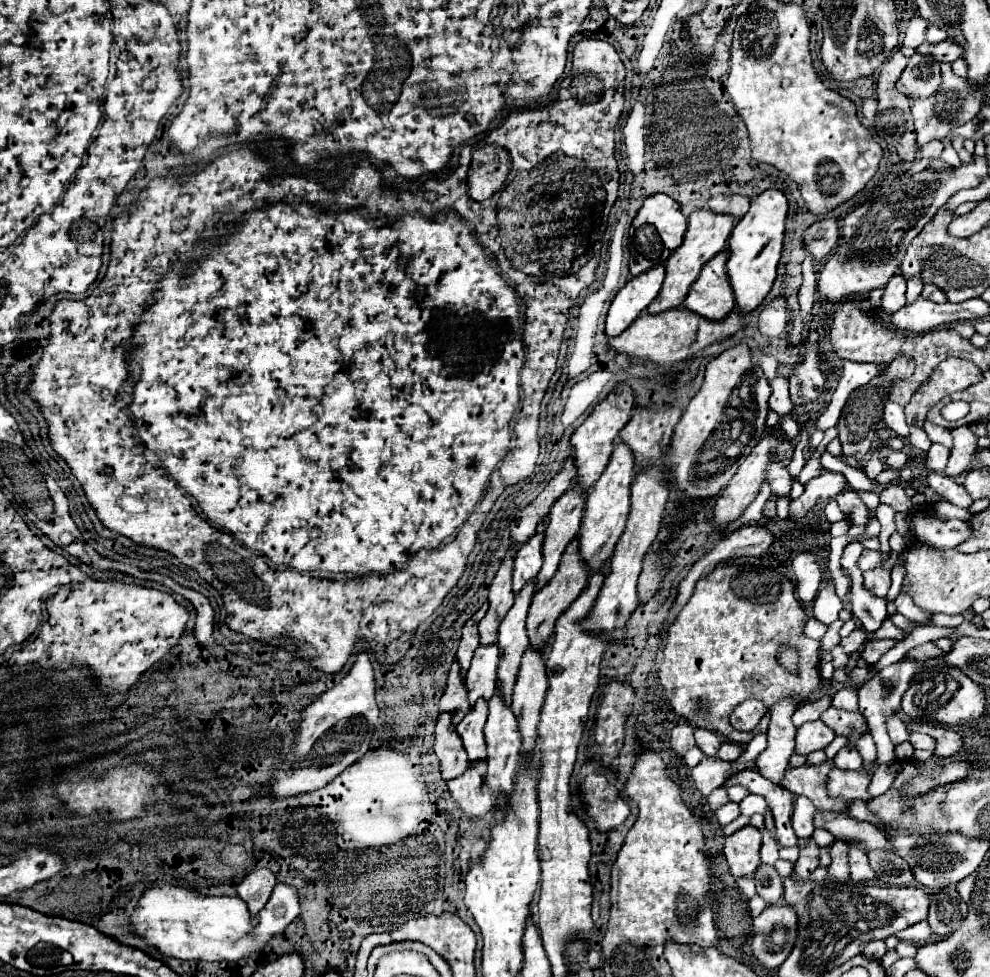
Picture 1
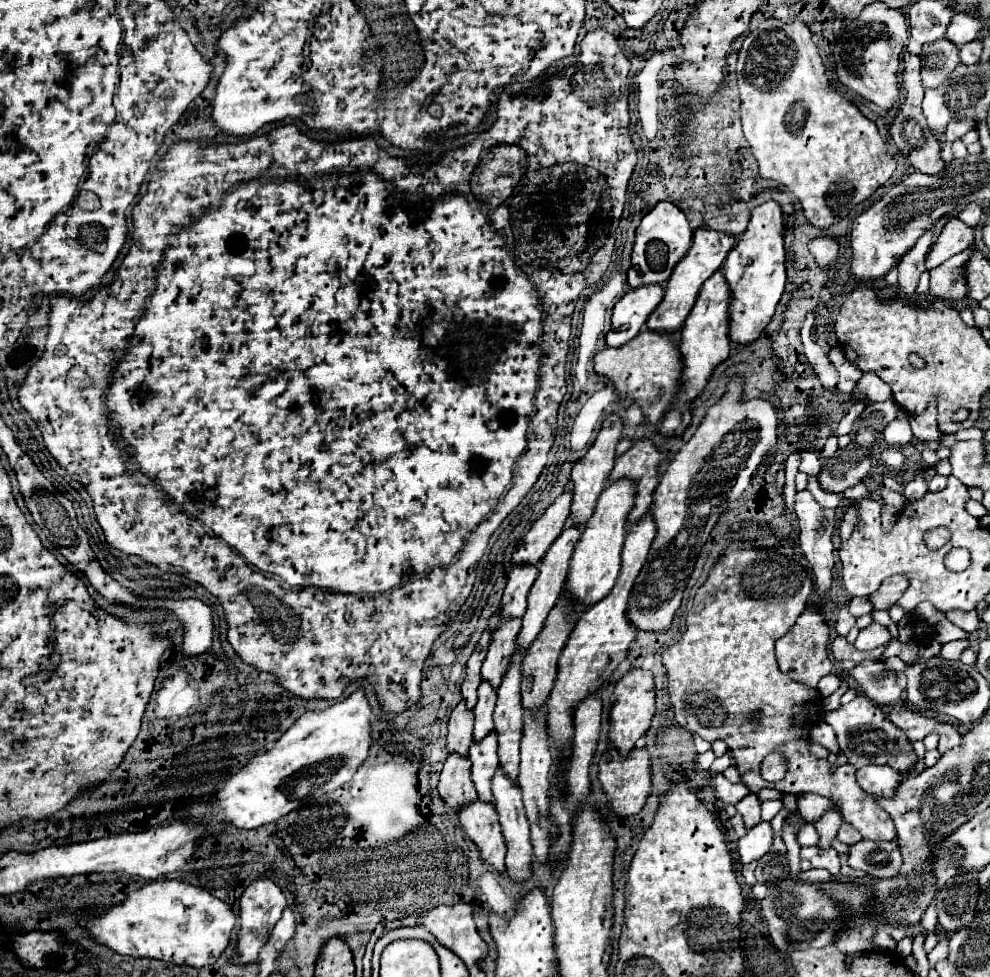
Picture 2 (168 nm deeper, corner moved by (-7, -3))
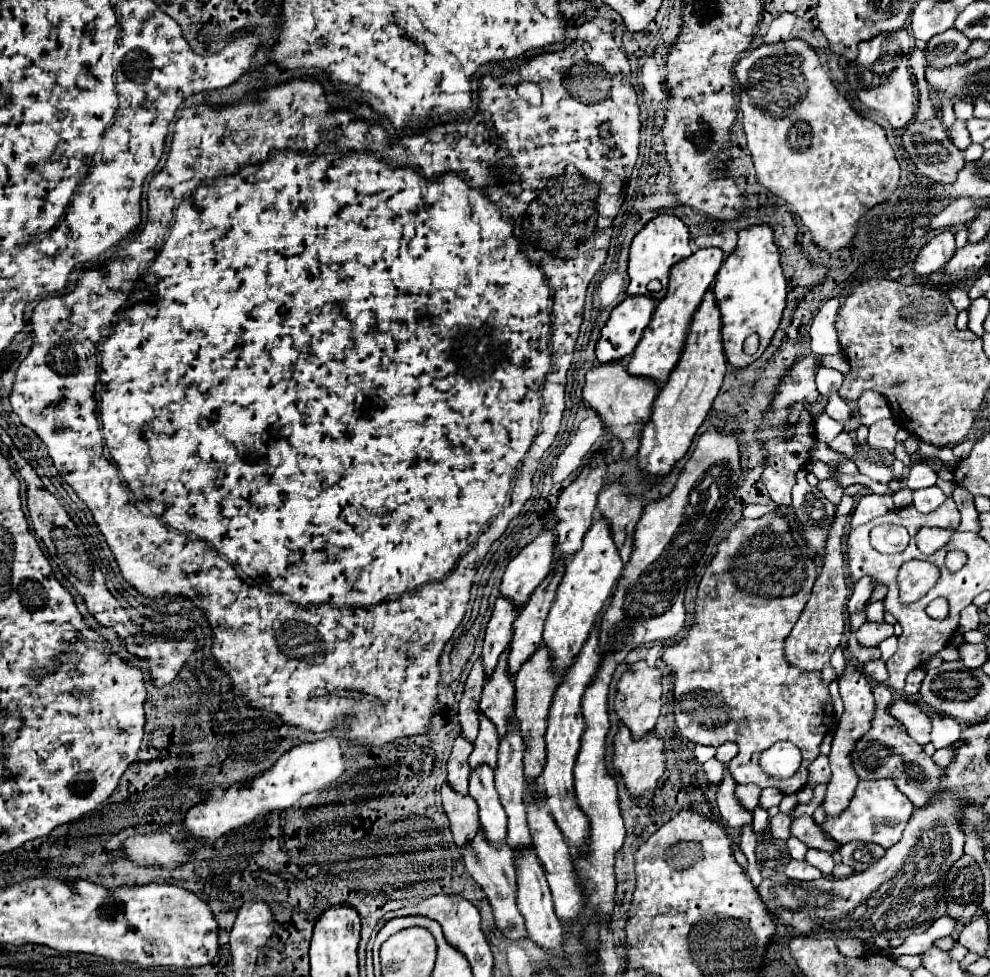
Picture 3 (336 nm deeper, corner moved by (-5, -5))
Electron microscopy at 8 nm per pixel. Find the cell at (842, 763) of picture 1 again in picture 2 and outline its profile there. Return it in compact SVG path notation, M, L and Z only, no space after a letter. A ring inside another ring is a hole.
M859 694L853 702L843 704L833 712L827 712L825 722L829 726L833 726L833 730L837 734L837 740L839 740L841 752L847 756L849 764L855 766L855 768L863 768L863 766L869 766L869 764L887 764L893 770L905 772L919 760L913 754L911 742L907 740L905 732L899 730L885 716L885 712L875 702L865 698L863 694Z

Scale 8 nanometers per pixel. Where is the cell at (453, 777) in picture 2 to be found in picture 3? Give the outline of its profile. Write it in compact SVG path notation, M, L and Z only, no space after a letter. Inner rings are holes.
M447 784L441 788L443 808L451 820L451 832L457 846L465 846L475 838L479 830L479 816L477 806L471 800L471 796L461 796L455 790L451 790Z

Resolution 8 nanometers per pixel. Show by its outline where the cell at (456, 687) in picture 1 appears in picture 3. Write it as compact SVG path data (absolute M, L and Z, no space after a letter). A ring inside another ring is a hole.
M459 736L455 740L455 746L453 746L453 752L449 756L449 764L447 764L447 784L459 792L459 794L467 794L467 784L469 784L469 774L471 774L471 768L469 768L469 754L473 750L473 744L467 742L463 736Z

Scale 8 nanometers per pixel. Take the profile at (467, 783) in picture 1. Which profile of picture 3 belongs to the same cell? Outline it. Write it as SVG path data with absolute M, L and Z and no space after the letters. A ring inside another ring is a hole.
M479 832L477 838L473 838L467 846L463 846L463 858L465 858L467 872L485 892L485 896L493 908L497 930L503 932L503 936L507 936L509 940L527 938L523 916L519 914L519 908L515 906L515 866L513 866L511 848L507 848L507 844L503 844L501 848L495 848L491 842L485 840L483 832Z

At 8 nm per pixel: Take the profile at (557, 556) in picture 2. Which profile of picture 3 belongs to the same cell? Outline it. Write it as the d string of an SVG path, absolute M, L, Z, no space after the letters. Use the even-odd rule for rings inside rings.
M557 562L553 574L547 576L531 594L527 606L513 622L513 640L509 644L509 658L507 658L507 672L513 676L519 668L535 654L535 650L543 644L543 622L547 618L547 610L555 600L555 590L561 582L565 562Z

